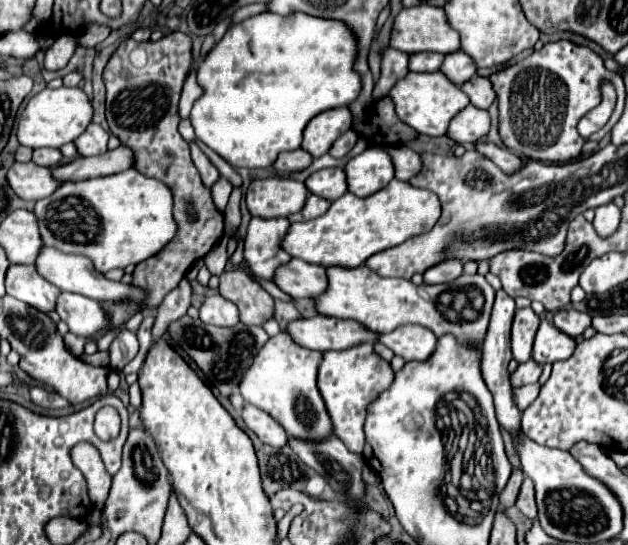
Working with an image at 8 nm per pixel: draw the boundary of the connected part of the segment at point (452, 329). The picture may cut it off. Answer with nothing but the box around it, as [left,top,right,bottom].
[315,265,495,347]

